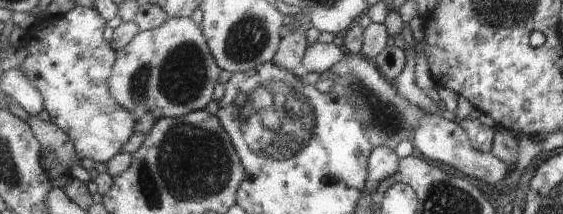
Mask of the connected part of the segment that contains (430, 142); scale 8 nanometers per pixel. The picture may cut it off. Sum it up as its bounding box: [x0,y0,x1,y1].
[412,111,510,184]

